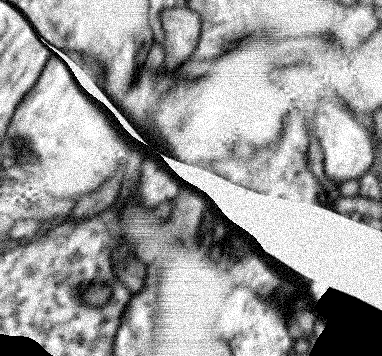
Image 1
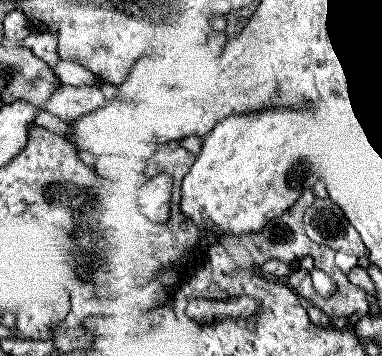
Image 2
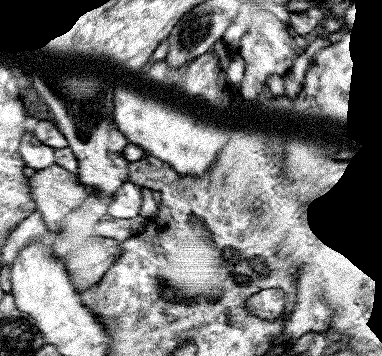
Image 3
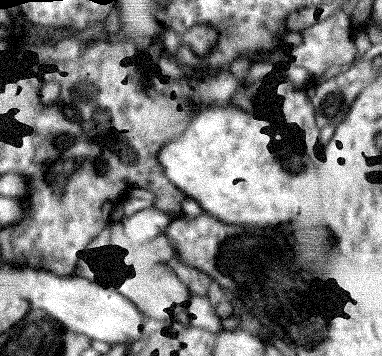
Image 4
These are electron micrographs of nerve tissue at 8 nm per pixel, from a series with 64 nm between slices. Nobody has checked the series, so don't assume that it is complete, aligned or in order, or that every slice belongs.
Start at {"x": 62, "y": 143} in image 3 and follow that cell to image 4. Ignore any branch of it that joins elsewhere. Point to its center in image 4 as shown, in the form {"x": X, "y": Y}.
{"x": 220, "y": 304}

